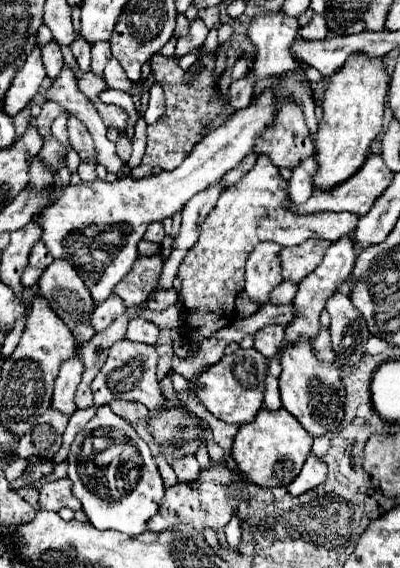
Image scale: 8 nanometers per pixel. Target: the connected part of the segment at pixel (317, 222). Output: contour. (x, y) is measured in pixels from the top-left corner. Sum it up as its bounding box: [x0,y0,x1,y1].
[179,155,359,347]

